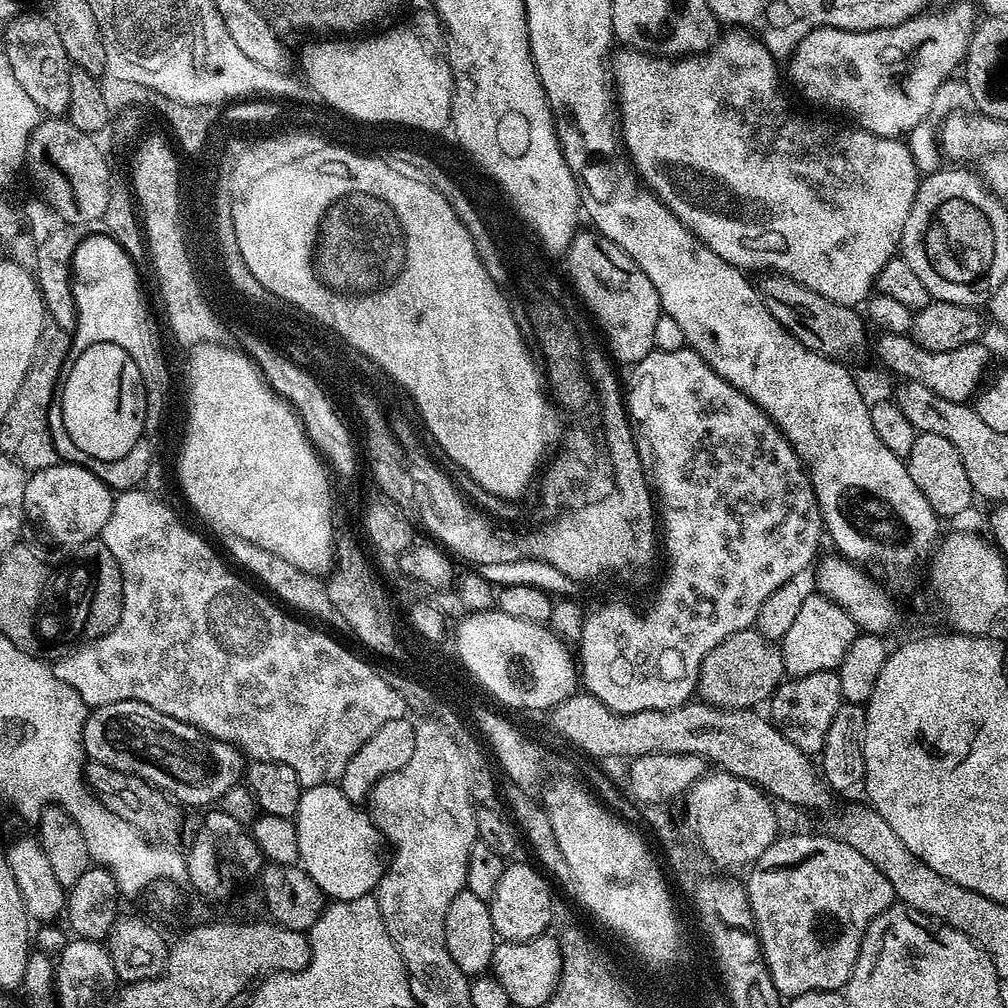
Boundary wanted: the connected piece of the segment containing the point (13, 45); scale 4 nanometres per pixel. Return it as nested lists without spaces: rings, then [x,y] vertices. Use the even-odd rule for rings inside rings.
[[[47,15],[22,16],[5,23],[2,40],[10,66],[13,67],[14,78],[45,115],[61,117],[69,111],[71,102],[72,63],[62,46],[53,19]]]

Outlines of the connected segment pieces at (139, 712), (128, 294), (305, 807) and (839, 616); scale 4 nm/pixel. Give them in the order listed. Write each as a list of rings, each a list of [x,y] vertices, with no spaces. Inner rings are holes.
[[[137,700],[114,702],[89,711],[88,721],[84,723],[84,755],[89,761],[104,763],[114,770],[128,772],[144,779],[184,806],[215,805],[220,796],[230,790],[230,786],[241,783],[246,772],[245,757],[239,748],[229,744],[227,740],[215,740],[201,728],[190,726],[178,718],[170,718],[154,710],[154,706]]]
[[[92,232],[80,240],[72,254],[70,265],[71,288],[77,316],[76,327],[71,333],[67,354],[79,356],[90,345],[108,344],[108,338],[116,338],[116,343],[120,342],[120,346],[124,344],[128,348],[128,354],[146,354],[148,352],[142,330],[144,330],[144,318],[150,312],[146,307],[137,273],[139,274],[138,268],[131,257],[111,235],[104,232],[100,232],[100,234]]]
[[[319,784],[304,788],[294,819],[298,830],[299,863],[324,891],[325,897],[333,901],[353,900],[375,889],[386,867],[385,861],[380,861],[382,837],[367,811],[352,804],[339,786]]]
[[[819,594],[805,595],[794,624],[779,641],[784,671],[789,677],[799,678],[815,672],[836,670],[846,654],[847,647],[858,635],[856,623],[840,604]]]

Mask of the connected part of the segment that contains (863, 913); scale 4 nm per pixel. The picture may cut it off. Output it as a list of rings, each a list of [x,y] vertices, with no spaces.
[[[784,834],[773,841],[754,864],[752,873],[746,879],[746,891],[748,893],[748,905],[752,911],[752,921],[756,923],[756,937],[760,939],[760,952],[764,956],[764,965],[768,968],[768,974],[774,986],[780,992],[781,997],[791,998],[801,996],[803,992],[834,992],[843,989],[856,965],[860,956],[860,947],[864,941],[864,935],[868,929],[868,923],[883,912],[884,909],[892,907],[894,893],[892,884],[883,876],[869,860],[862,858],[854,846],[846,846],[841,840],[835,840],[833,836],[821,834],[821,836],[796,836],[800,834]]]

